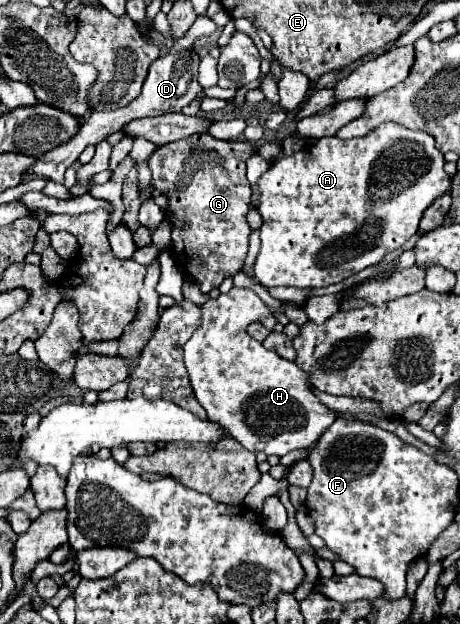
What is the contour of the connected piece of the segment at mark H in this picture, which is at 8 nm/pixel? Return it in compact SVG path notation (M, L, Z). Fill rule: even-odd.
M232 287L228 293L222 293L216 299L208 299L204 305L200 305L200 311L202 323L184 345L184 363L190 375L194 395L198 403L206 409L208 419L212 423L218 423L238 443L254 453L264 451L266 455L282 457L294 449L306 449L314 445L338 415L314 395L310 373L302 371L294 361L288 361L274 351L268 351L260 341L248 335L246 327L250 323L256 323L262 317L270 315L268 305L250 289Z

